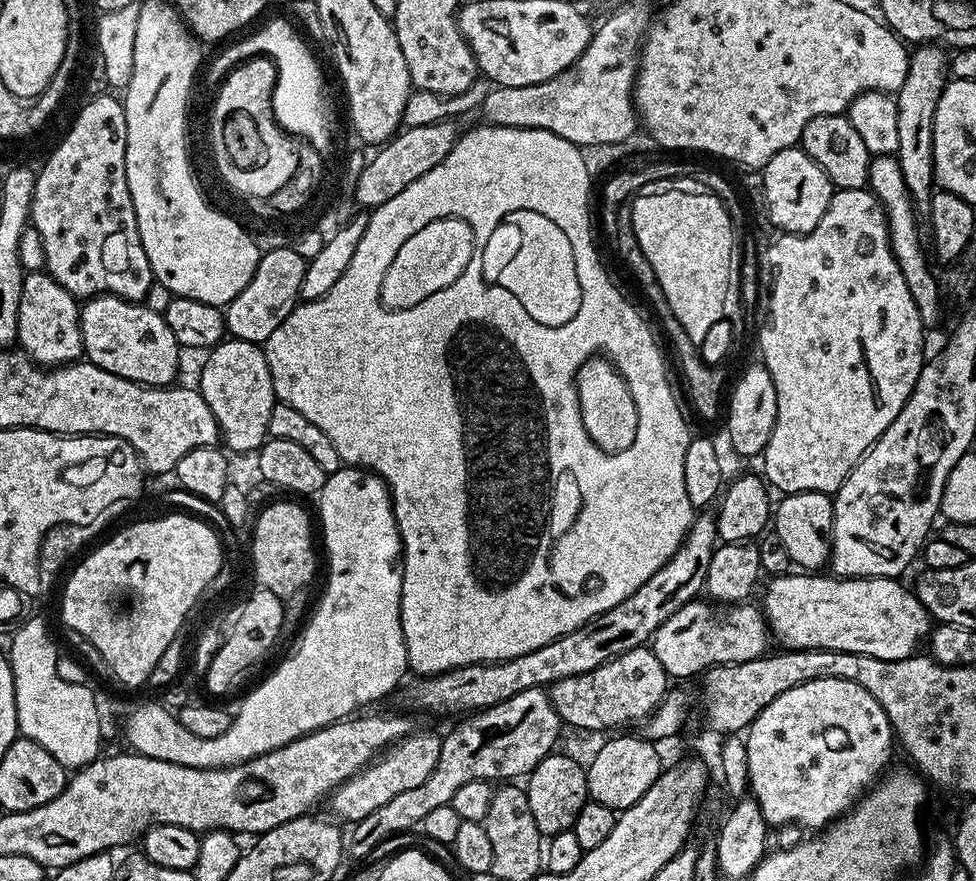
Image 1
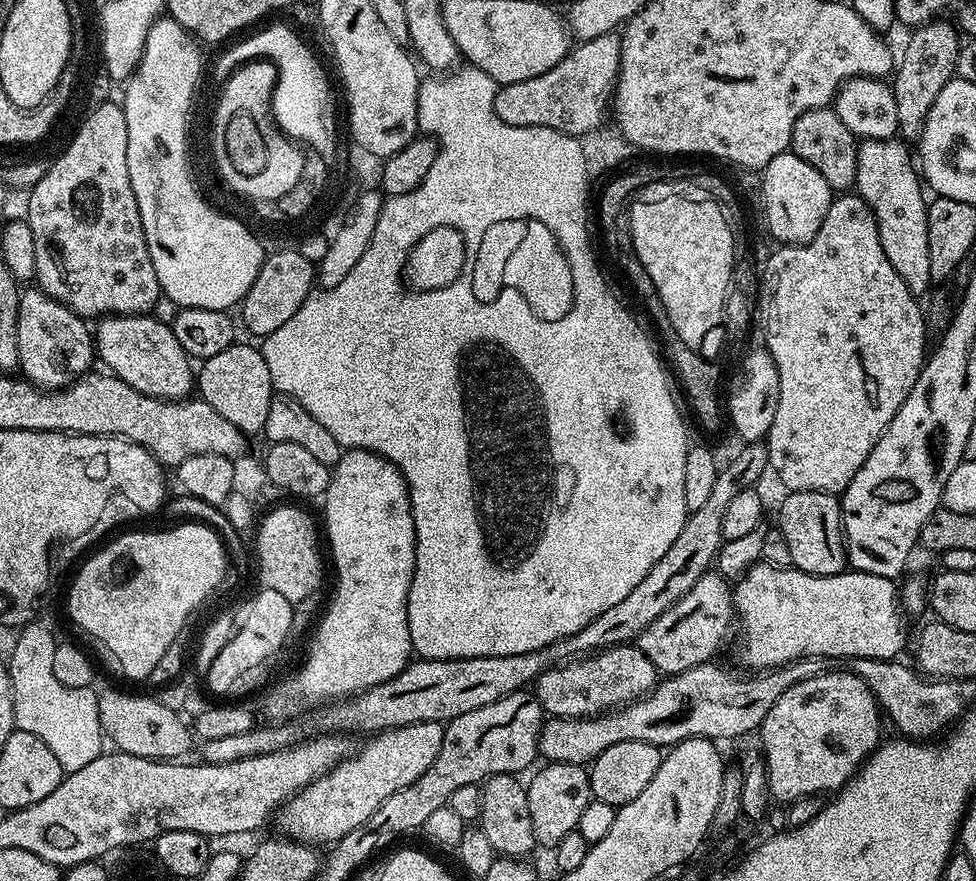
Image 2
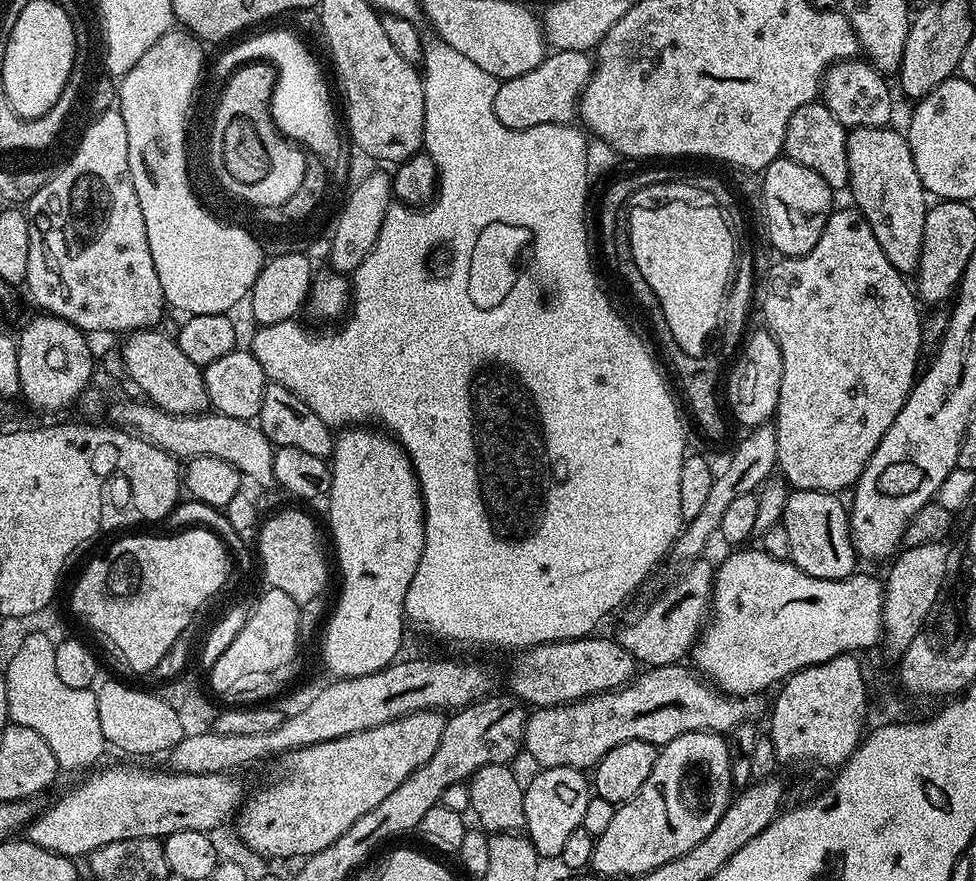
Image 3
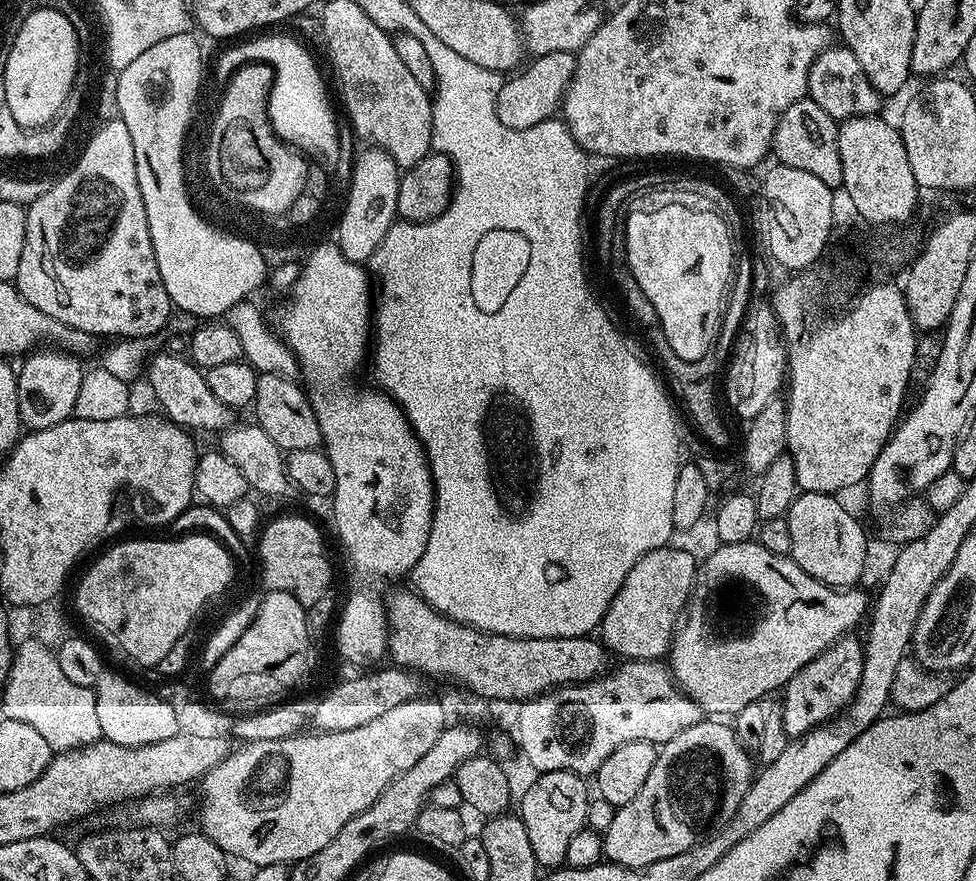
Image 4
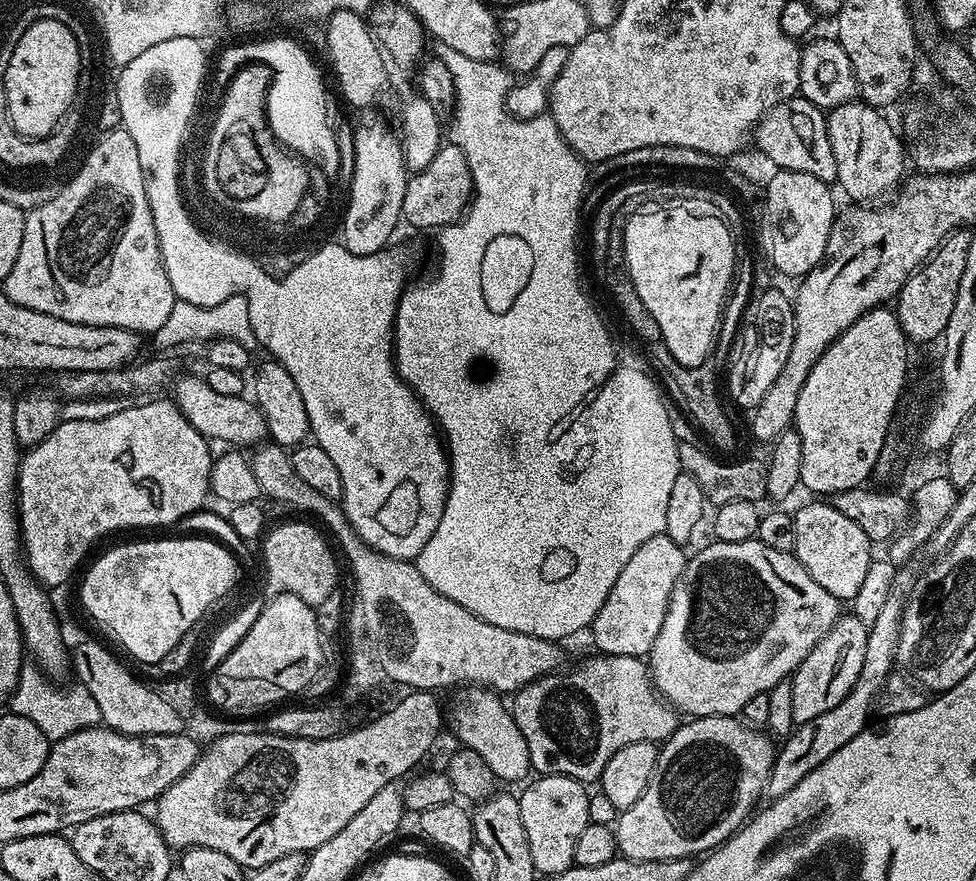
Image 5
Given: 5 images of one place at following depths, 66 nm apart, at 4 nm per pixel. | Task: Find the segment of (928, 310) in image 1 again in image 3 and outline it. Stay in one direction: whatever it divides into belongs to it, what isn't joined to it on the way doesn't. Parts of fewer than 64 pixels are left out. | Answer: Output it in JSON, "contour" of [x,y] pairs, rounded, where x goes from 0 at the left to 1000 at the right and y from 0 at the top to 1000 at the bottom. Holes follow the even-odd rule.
{"contour":[[[883,144],[874,146],[868,159],[868,179],[871,187],[869,216],[875,225],[874,233],[888,250],[888,254],[895,263],[901,279],[904,280],[912,300],[927,313],[938,310],[944,293],[945,264],[948,257],[948,245],[951,242],[951,219],[944,211],[944,203],[936,190],[936,179],[932,173],[929,156],[915,144],[898,145]]]}

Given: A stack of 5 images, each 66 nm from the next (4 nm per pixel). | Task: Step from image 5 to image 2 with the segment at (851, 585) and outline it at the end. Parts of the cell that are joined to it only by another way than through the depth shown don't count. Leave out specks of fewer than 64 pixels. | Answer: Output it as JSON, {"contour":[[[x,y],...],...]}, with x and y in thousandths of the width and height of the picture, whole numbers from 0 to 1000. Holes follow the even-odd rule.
{"contour":[[[807,558],[799,572],[797,598],[809,619],[811,644],[826,652],[849,654],[866,648],[869,624],[861,588],[861,569],[850,558]]]}

